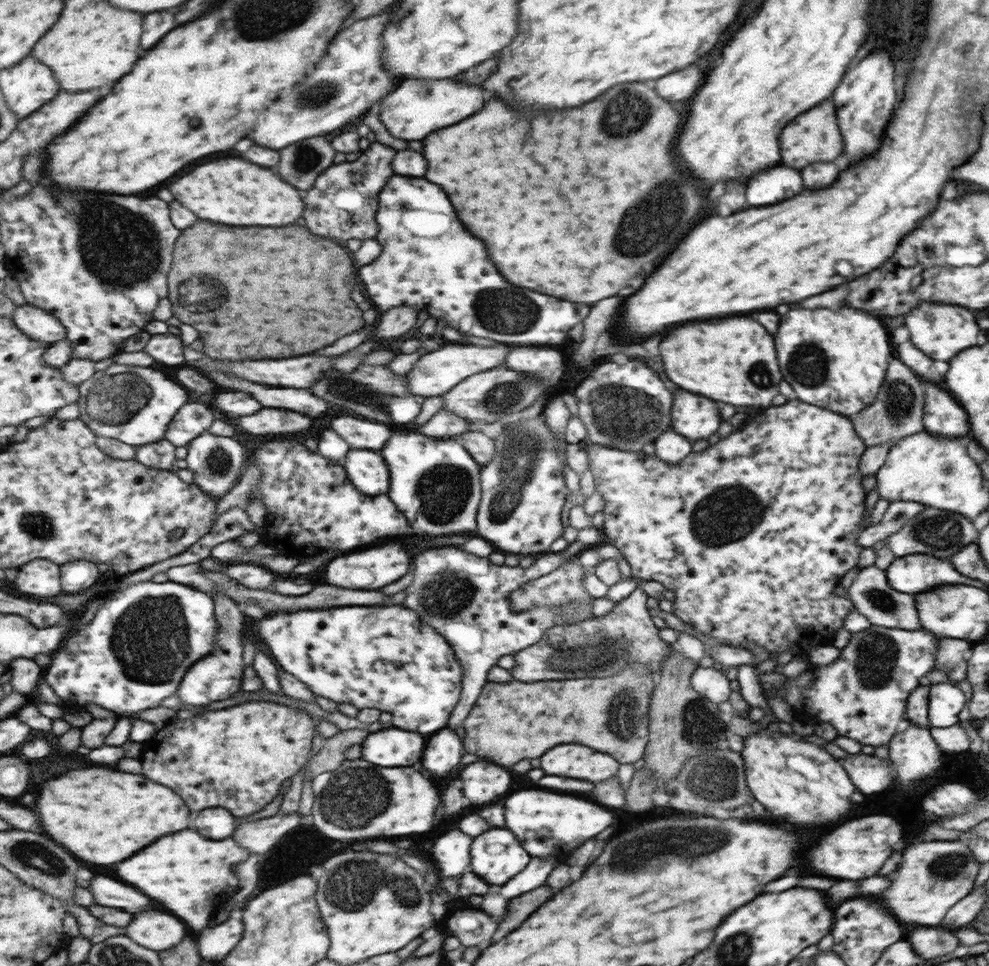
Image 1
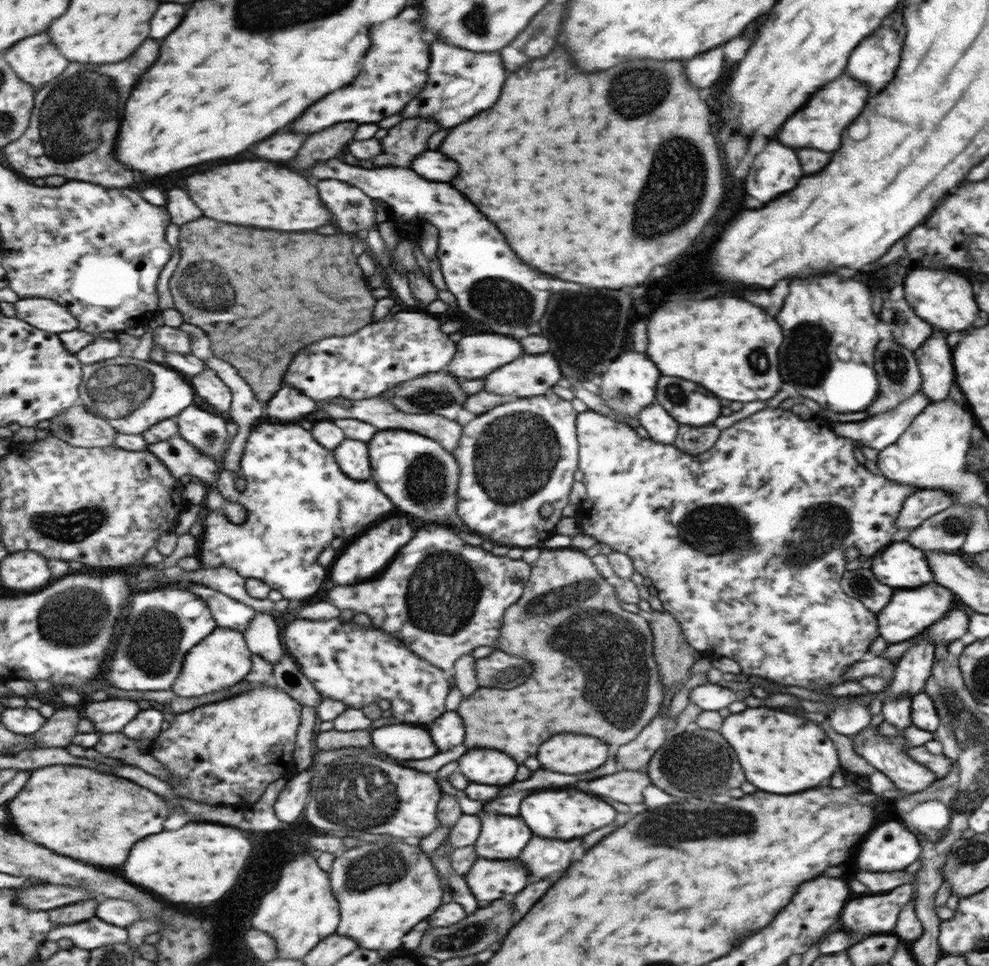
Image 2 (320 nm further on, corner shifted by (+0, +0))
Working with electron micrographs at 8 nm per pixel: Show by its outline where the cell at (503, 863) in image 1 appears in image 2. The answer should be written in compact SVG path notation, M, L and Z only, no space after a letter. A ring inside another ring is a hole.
M480 811L482 831L475 846L478 856L489 860L519 859L527 846L527 824L517 816L505 816L503 813Z

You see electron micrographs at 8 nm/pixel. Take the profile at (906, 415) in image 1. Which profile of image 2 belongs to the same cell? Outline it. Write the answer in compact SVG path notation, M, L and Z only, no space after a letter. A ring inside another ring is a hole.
M893 337L879 339L877 350L874 352L873 368L877 371L878 379L878 396L865 412L867 417L879 414L880 412L890 411L898 406L903 399L914 395L915 391L919 391L919 384L922 384L922 376L919 376L917 370L917 362L915 362L915 354L911 354L912 350L900 345Z

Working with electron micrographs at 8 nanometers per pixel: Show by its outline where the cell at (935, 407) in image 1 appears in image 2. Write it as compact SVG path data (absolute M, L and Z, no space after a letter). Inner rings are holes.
M933 332L933 334L930 334L930 337L919 346L919 354L917 354L917 350L914 352L915 356L919 356L918 367L922 372L922 387L920 391L928 398L929 402L947 399L950 384L953 382L953 366L951 366L951 350L949 350L949 346L945 344L945 332Z

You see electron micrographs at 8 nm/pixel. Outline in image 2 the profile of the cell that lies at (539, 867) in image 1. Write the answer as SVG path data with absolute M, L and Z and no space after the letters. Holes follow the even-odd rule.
M531 836L520 856L521 862L525 862L527 868L531 868L531 876L539 880L545 874L567 868L573 856L573 850L579 846L579 842L581 840L577 838L573 840L553 840L551 838L549 840L541 836Z

